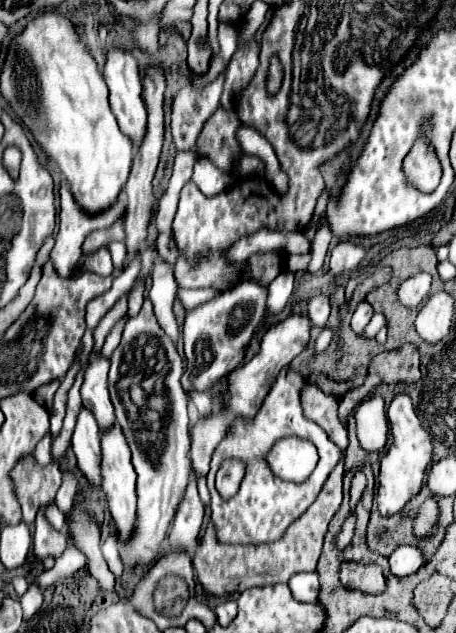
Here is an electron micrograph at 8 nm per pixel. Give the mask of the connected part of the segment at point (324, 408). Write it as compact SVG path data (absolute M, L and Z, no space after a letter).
M304 385L304 391L300 391L300 401L310 419L328 433L328 437L340 447L340 451L344 451L346 457L348 433L338 419L338 399L334 395L326 395L316 385Z

